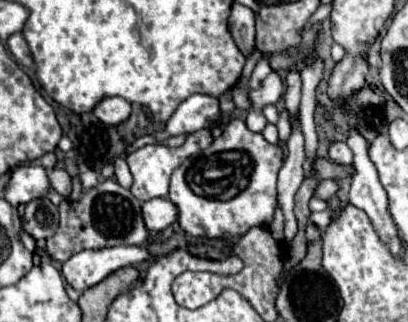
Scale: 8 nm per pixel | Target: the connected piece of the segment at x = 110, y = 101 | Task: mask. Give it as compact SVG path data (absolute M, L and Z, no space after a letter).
M107 96L97 102L97 106L93 108L93 114L107 126L121 124L129 118L131 104L119 96Z

